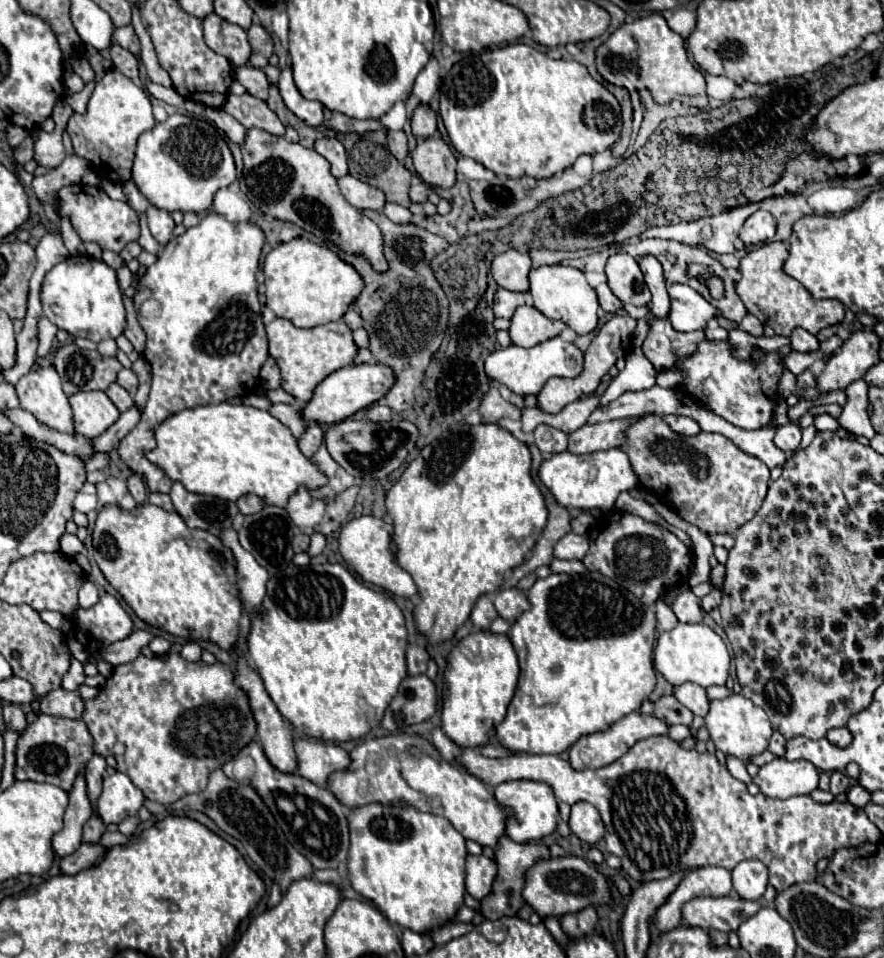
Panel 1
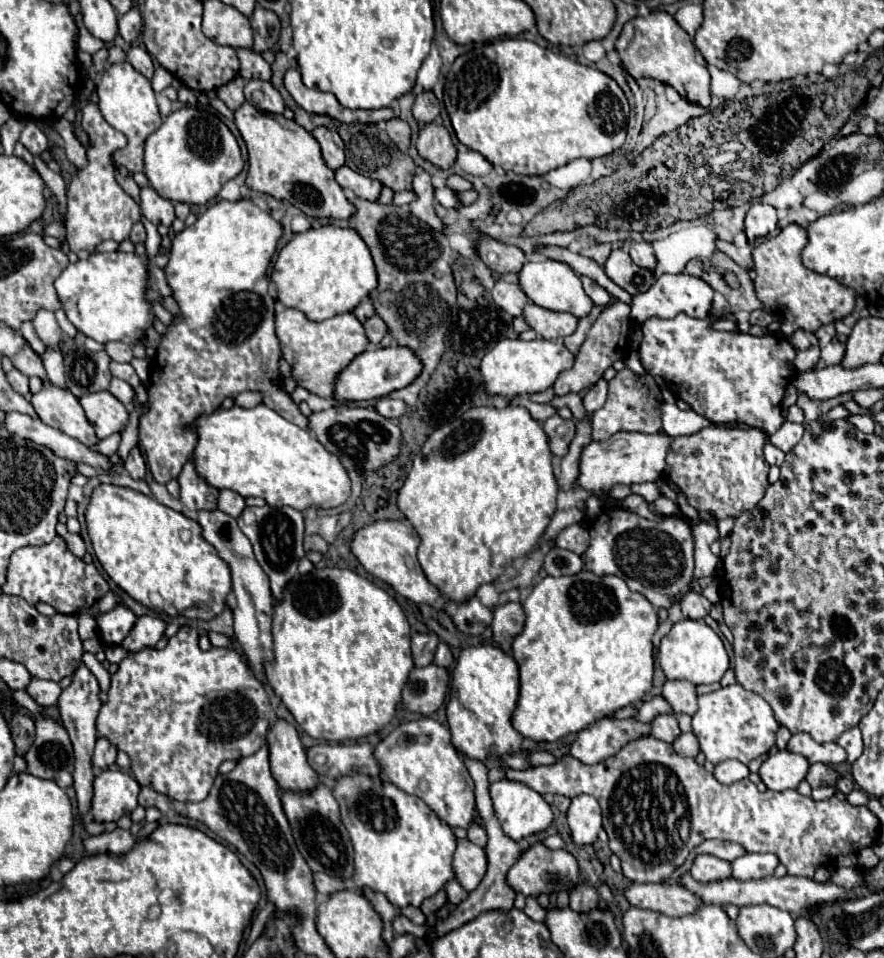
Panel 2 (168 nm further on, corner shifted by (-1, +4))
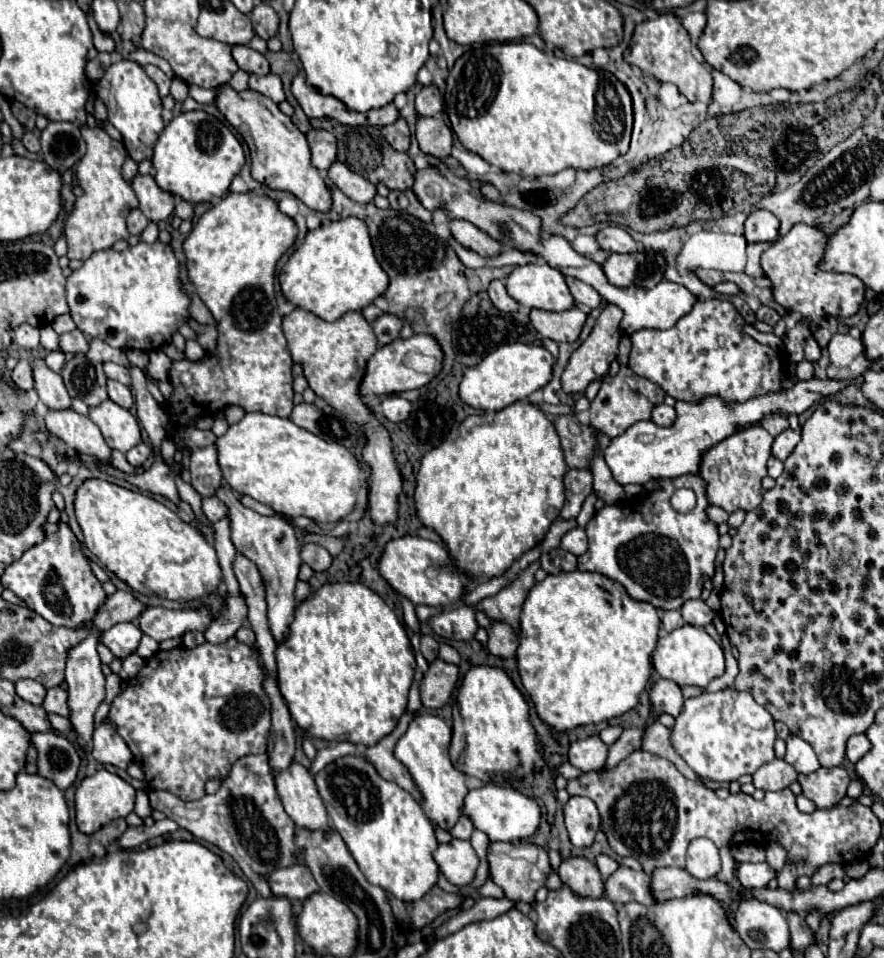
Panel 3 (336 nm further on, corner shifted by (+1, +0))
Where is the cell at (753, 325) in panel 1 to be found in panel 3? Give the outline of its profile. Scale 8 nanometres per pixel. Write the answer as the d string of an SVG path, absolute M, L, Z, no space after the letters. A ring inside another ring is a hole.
M760 307L760 309L756 311L756 319L758 319L758 321L764 321L764 323L768 323L768 325L776 325L776 321L780 319L780 315L778 315L774 309L770 309L770 307Z

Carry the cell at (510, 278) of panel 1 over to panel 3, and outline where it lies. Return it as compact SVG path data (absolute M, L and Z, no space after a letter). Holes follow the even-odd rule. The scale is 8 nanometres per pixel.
M462 219L450 221L450 231L460 245L464 245L470 251L476 251L478 255L482 255L486 259L496 257L502 251L500 243L496 239L492 239L488 233L480 231L476 225L472 225L468 221L462 221Z

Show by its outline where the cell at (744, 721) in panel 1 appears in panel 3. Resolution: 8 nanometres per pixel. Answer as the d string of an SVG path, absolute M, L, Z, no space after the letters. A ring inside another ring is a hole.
M722 689L684 701L684 711L672 727L672 745L678 755L700 775L730 783L774 759L774 719L750 693Z

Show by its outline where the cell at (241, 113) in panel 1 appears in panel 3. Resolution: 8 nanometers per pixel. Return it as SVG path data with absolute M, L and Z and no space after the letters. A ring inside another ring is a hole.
M268 73L264 77L260 75L250 75L250 89L258 91L266 97L270 97L274 103L282 103L284 101L284 91L282 91L282 81L280 77Z

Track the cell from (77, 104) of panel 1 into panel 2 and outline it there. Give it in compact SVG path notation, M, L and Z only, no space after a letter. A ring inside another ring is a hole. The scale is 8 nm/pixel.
M88 103L82 109L82 129L88 133L90 145L86 147L88 165L78 169L66 191L68 211L66 211L66 233L68 243L74 253L78 251L96 251L104 239L124 241L130 235L132 225L140 219L138 203L116 183L116 169L112 153L126 145L126 137L110 127L102 117L100 109L94 103Z

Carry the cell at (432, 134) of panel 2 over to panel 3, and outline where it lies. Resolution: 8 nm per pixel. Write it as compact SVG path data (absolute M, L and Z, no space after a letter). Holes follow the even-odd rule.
M420 117L416 125L416 139L420 151L426 155L434 155L438 159L446 159L452 149L452 131L442 119Z

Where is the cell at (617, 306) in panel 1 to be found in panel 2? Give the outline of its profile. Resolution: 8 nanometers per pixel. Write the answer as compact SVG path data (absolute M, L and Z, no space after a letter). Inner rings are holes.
M580 277L580 281L582 281L582 287L584 287L586 295L594 301L594 305L604 307L604 305L608 305L608 303L612 301L612 297L608 295L608 291L604 291L604 289L602 289L598 283L594 283L592 279L588 279L588 277Z

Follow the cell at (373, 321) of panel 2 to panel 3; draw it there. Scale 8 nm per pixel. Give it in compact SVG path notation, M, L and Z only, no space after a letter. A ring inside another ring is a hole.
M384 313L382 317L378 317L374 323L372 323L372 329L374 329L374 335L378 339L378 345L388 345L392 343L396 337L398 337L398 331L402 329L402 323L400 319L396 319L394 315L388 315Z

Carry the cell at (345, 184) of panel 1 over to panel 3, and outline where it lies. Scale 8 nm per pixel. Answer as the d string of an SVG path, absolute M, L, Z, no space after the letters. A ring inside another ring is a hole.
M336 161L330 169L328 169L328 177L332 179L332 183L352 201L358 203L370 203L376 195L376 185L372 185L368 179L364 179L362 175L352 173L344 163Z

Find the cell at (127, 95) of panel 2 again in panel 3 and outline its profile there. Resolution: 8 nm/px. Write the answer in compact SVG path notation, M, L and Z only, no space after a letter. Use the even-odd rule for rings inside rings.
M126 59L112 63L98 83L98 97L106 103L108 121L122 133L128 155L136 163L150 159L152 145L156 143L160 131L164 129L164 121L160 115L162 103L160 103L158 87L152 83L152 79L148 79L144 69L138 63L126 61Z

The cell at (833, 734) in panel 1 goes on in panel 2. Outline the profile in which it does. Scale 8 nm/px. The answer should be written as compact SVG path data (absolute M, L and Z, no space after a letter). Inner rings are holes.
M852 727L848 731L844 731L840 737L838 737L838 745L844 747L844 751L848 753L848 761L854 763L860 755L862 755L862 733L858 727Z

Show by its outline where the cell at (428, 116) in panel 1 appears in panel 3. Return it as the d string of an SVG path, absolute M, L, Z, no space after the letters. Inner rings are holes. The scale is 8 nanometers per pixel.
M436 85L422 87L422 91L416 95L416 113L420 117L434 117L442 111L442 99Z

